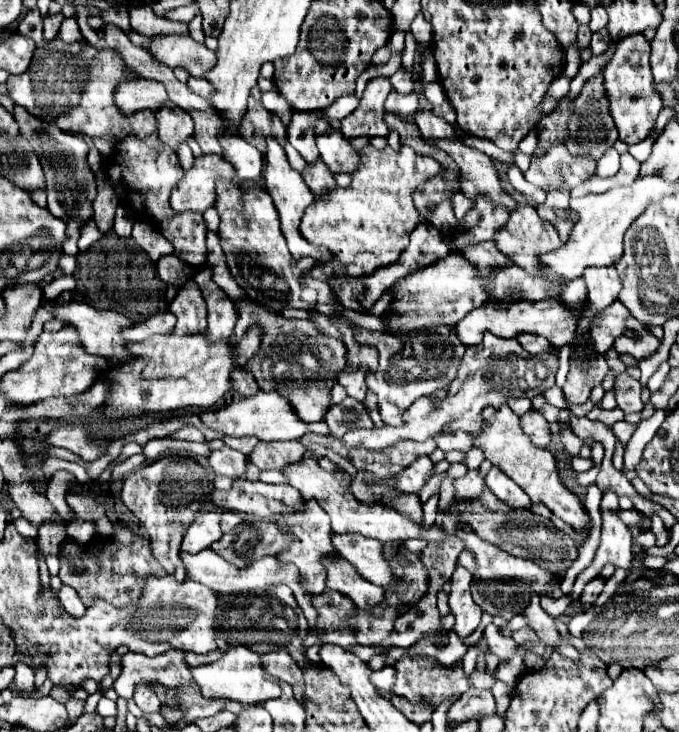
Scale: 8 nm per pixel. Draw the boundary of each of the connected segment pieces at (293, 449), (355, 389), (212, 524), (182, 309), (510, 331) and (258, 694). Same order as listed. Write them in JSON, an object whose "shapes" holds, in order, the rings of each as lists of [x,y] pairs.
{"shapes":[[[[260,441],[248,455],[248,463],[254,463],[260,471],[282,469],[284,465],[300,461],[304,451],[306,449],[298,441]]],[[[356,369],[356,371],[342,373],[338,377],[338,383],[344,385],[348,395],[352,395],[354,399],[358,399],[358,401],[366,399],[366,393],[368,393],[368,387],[366,387],[366,369]]],[[[204,513],[204,517],[200,521],[194,521],[184,531],[184,539],[182,539],[180,551],[198,553],[198,551],[210,547],[220,537],[222,537],[222,531],[220,531],[218,513]]],[[[188,281],[170,303],[170,311],[176,315],[174,333],[184,335],[192,331],[206,331],[206,301],[196,281]]],[[[546,299],[540,303],[526,303],[526,301],[518,301],[514,305],[510,305],[508,309],[504,307],[504,311],[494,309],[494,303],[488,301],[482,307],[472,309],[464,319],[460,319],[450,331],[464,343],[464,345],[472,345],[472,343],[480,343],[484,333],[494,333],[498,337],[514,337],[518,333],[536,333],[546,337],[554,347],[572,343],[574,333],[578,327],[578,317],[572,317],[560,301],[554,299]]],[[[234,645],[224,653],[222,659],[208,663],[208,665],[192,667],[192,677],[204,697],[228,697],[228,699],[240,701],[240,703],[268,701],[270,697],[278,697],[282,693],[282,687],[274,679],[270,679],[268,671],[262,667],[260,659],[262,659],[262,655],[250,651],[248,647]]]]}

